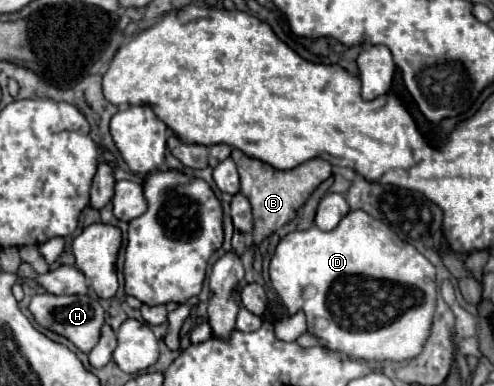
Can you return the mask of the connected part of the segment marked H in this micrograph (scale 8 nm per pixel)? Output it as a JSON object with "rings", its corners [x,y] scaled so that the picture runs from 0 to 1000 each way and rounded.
{"rings":[[[77,759],[61,780],[61,806],[73,821],[73,832],[101,858],[130,868],[142,878],[162,909],[182,915],[186,899],[198,889],[202,847],[211,842],[211,801],[198,785],[198,775],[182,764],[105,764],[105,759]]]}

